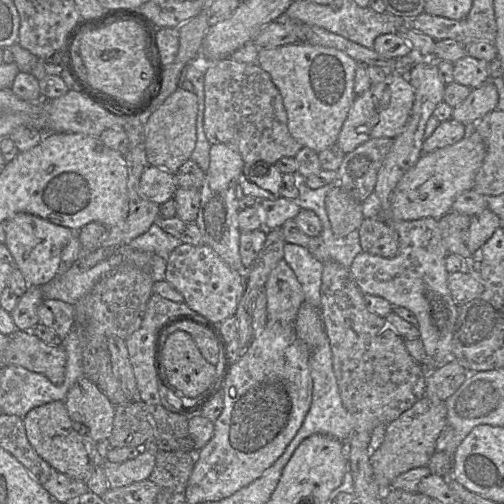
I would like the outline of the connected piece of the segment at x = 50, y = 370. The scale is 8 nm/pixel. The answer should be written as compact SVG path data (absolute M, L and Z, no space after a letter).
M17 330L2 352L5 365L17 365L44 375L55 385L63 382L67 355L61 344L49 345L32 331Z

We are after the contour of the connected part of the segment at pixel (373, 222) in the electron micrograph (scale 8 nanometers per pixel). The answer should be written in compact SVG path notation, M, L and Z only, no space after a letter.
M365 218L358 229L363 252L384 258L395 257L399 250L399 237L382 218Z

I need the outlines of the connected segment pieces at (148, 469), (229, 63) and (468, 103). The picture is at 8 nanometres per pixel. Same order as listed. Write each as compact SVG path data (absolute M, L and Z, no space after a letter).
M141 450L133 459L113 463L104 459L103 469L110 488L119 488L148 479L155 466L155 453Z
M232 58L208 61L204 72L204 132L211 144L223 143L240 153L246 165L262 165L268 168L283 157L295 157L302 148L290 134L287 113L282 96L271 76L258 64L238 62Z
M487 81L471 90L468 97L453 108L451 118L467 126L474 126L487 113L496 109L499 94L496 86Z

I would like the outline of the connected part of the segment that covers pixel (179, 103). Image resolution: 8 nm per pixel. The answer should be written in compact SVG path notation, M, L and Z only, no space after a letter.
M178 87L148 118L144 126L149 165L175 173L190 159L196 145L198 99L194 92Z

